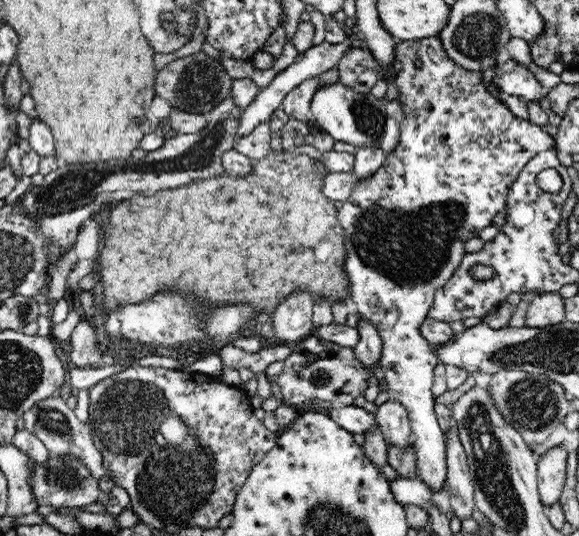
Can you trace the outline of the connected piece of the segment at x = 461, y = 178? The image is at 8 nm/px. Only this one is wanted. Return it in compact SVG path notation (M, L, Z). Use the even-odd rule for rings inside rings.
M426 37L423 39L413 41L403 41L396 45L394 51L395 59L393 61L392 74L397 82L397 102L401 105L405 118L399 125L399 139L396 146L392 149L390 154L386 155L383 165L371 174L371 177L358 181L351 193L351 197L343 202L343 207L338 211L338 219L344 230L345 250L347 257L345 257L344 273L348 277L348 295L352 301L357 303L359 314L365 317L373 327L378 330L382 341L382 352L380 365L384 373L384 382L386 383L387 391L391 399L395 399L408 411L408 418L412 429L413 444L415 452L417 452L418 469L415 470L415 478L421 480L431 488L431 493L439 491L447 477L447 459L446 459L446 438L440 428L438 416L435 410L435 400L431 392L433 385L433 368L439 363L439 358L434 354L432 344L427 341L421 332L419 332L419 325L429 316L429 309L433 305L434 295L438 289L450 280L450 277L459 268L460 262L466 255L465 242L471 239L471 236L479 234L479 232L493 224L494 217L506 207L509 189L512 183L518 178L523 167L528 161L538 153L555 149L554 136L543 131L541 127L531 123L530 121L518 118L504 103L503 101L492 96L487 88L481 83L482 72L472 72L460 65L457 65L446 54L441 40L438 37ZM419 59L419 64L414 61Z

